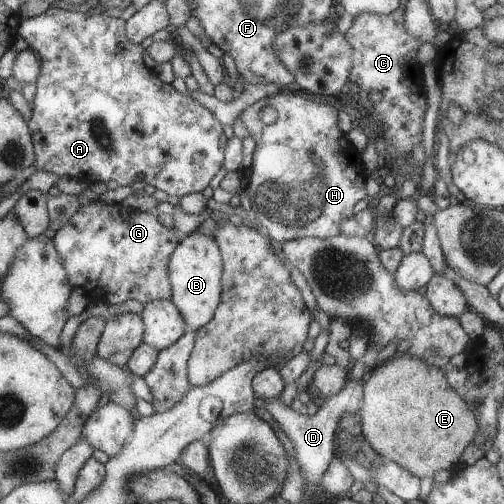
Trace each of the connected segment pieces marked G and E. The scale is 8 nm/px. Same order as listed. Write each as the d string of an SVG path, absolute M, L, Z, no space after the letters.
M97 200L80 206L67 223L55 232L51 240L62 263L67 283L72 288L81 287L89 303L114 305L135 300L143 306L153 300L171 297L168 261L180 238L172 229L159 224L156 217L148 211L139 212L124 208L120 203L103 203Z
M407 353L377 363L375 367L373 374L362 384L359 412L362 434L371 449L383 460L392 461L419 480L432 477L439 470L451 472L459 465L463 450L478 434L472 406L449 387L443 369L428 366Z

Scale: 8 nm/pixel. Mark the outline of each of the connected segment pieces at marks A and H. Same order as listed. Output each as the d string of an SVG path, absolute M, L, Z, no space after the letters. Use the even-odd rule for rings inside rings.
M50 6L41 15L21 19L16 32L41 59L32 116L26 123L36 172L57 176L82 174L94 182L111 180L118 186L141 181L181 199L190 193L201 193L222 167L227 140L222 125L207 108L176 92L145 66L141 54L144 49L127 41L120 17L109 18L104 13L88 16ZM133 132L149 134L149 144L141 144Z
M281 90L253 102L238 116L245 125L248 136L255 142L245 192L251 202L251 211L255 213L256 227L265 228L262 232L277 244L301 237L327 239L340 235L341 221L353 218L353 207L367 197L367 174L362 156L350 144L346 134L337 128L337 111L333 106L305 100L301 94ZM264 106L271 106L277 111L277 119L273 124L263 124L257 116Z

